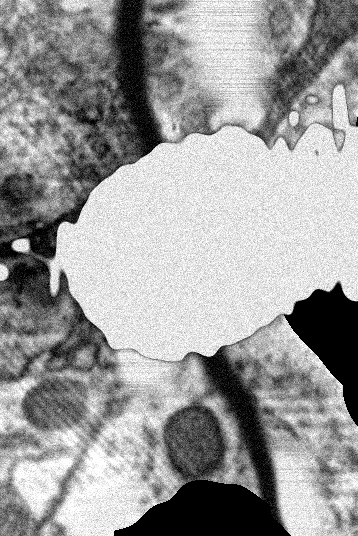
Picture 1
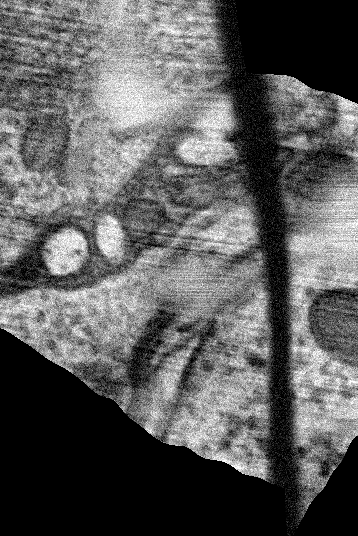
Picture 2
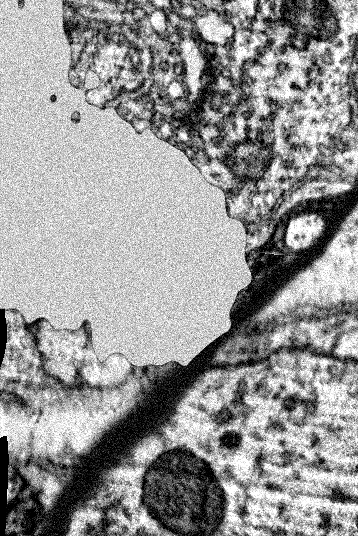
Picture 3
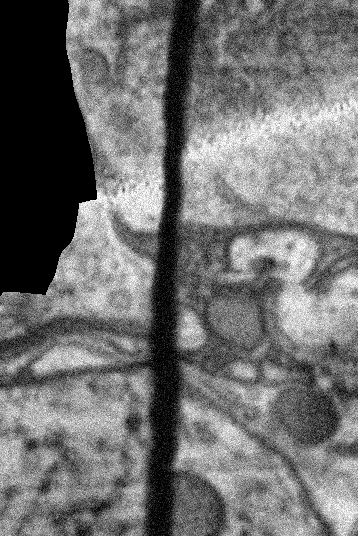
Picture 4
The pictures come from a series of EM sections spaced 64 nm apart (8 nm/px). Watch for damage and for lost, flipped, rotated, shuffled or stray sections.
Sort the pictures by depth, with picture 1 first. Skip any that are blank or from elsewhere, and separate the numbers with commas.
1, 2, 4, 3

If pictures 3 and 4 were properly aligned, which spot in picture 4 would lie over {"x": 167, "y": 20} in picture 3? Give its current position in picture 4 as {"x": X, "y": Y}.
{"x": 242, "y": 2}

